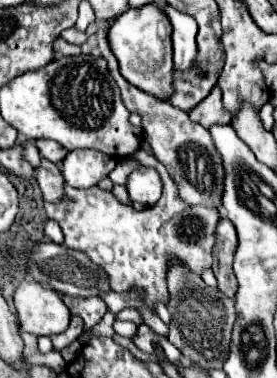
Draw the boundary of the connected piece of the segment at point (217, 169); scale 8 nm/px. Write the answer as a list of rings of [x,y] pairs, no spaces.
[[[110,19],[104,21],[104,25],[96,31],[96,37],[98,37],[98,47],[102,51],[102,57],[108,61],[108,71],[114,77],[116,85],[120,87],[122,101],[124,101],[126,109],[132,111],[132,113],[138,113],[142,117],[142,129],[146,133],[144,139],[154,149],[156,159],[166,165],[170,177],[178,185],[180,197],[190,205],[206,205],[206,207],[216,207],[218,209],[220,197],[222,197],[222,185],[224,185],[224,167],[222,167],[222,159],[220,159],[218,151],[214,149],[214,143],[212,143],[212,137],[210,137],[208,129],[204,129],[198,123],[192,123],[186,111],[182,111],[178,107],[172,107],[170,103],[160,101],[160,99],[136,89],[134,85],[130,85],[120,75],[118,61],[114,59],[114,53],[110,51],[110,45],[108,45],[110,23],[112,23]]]

